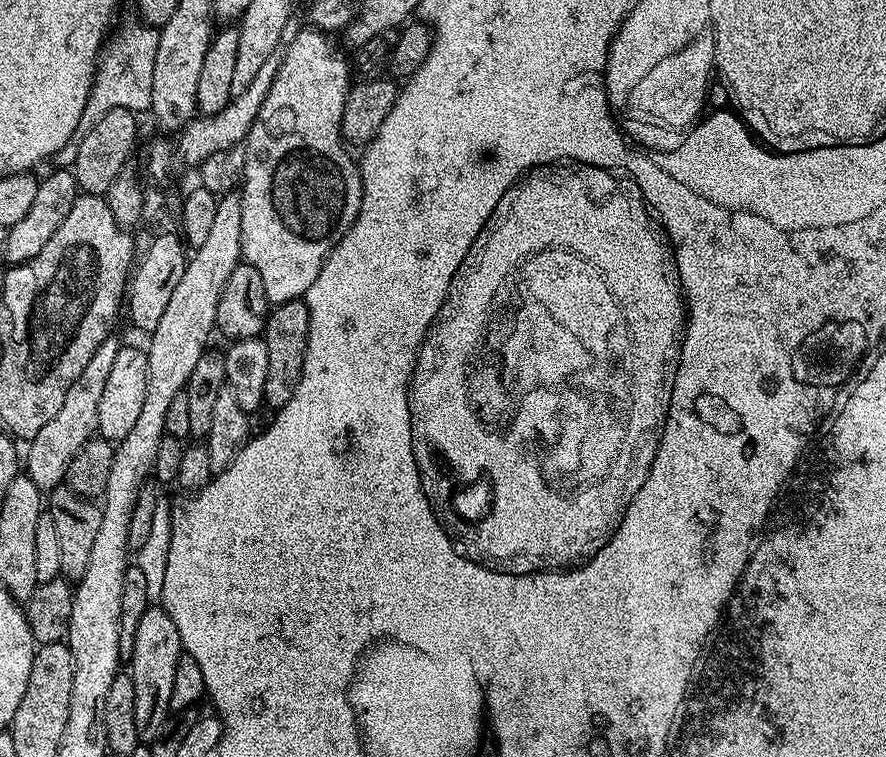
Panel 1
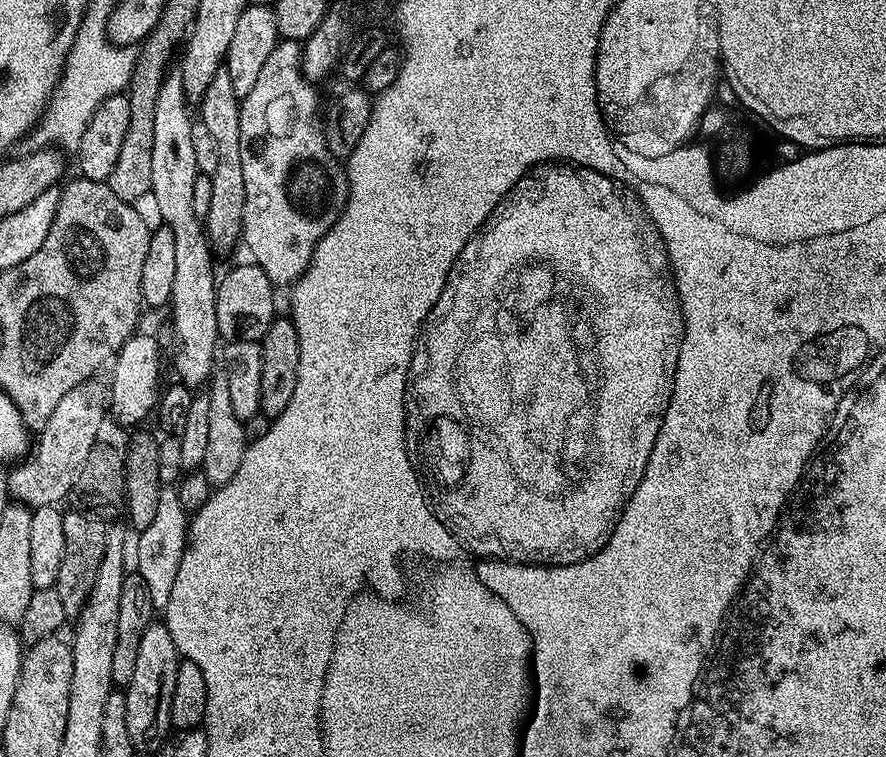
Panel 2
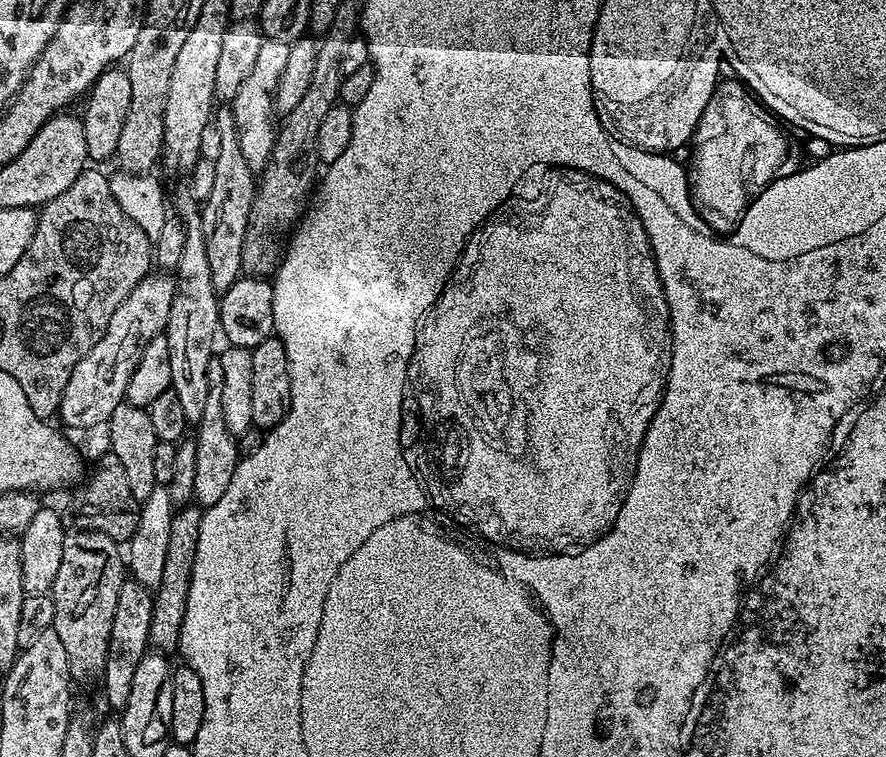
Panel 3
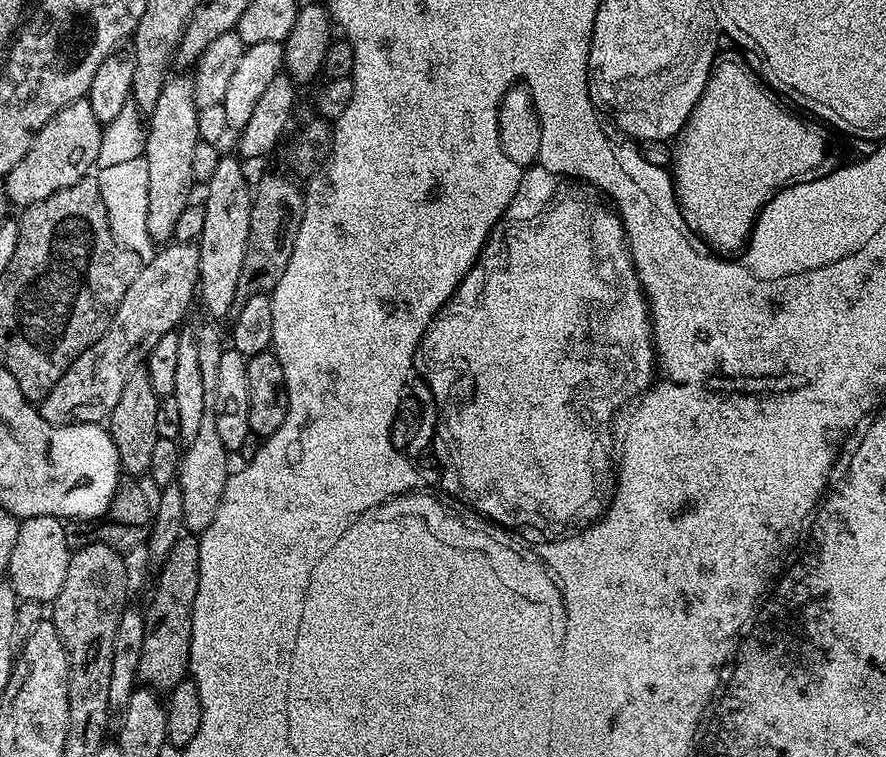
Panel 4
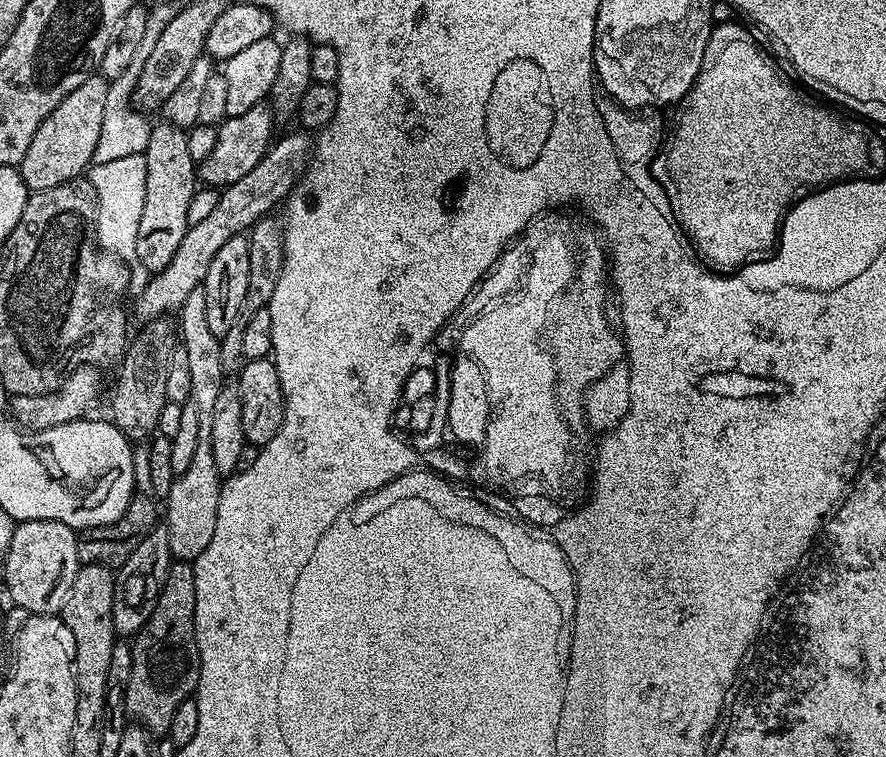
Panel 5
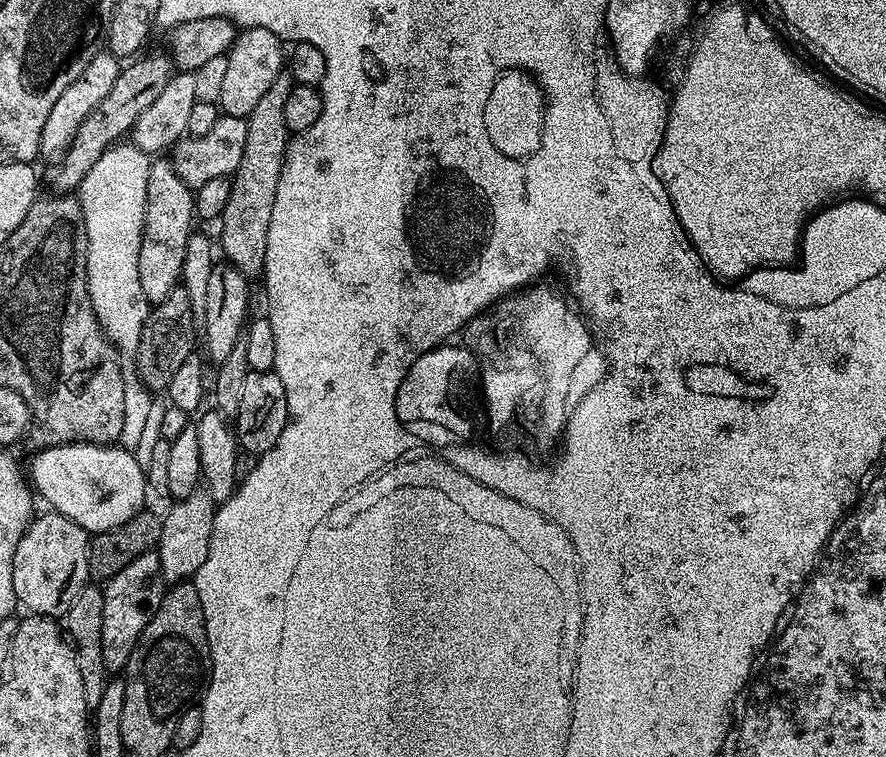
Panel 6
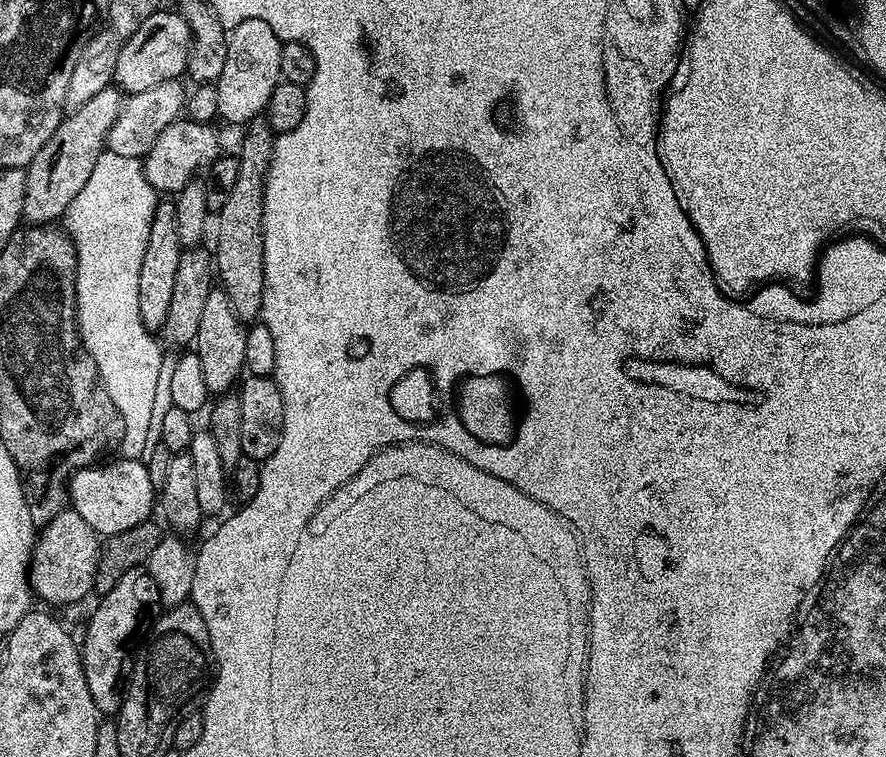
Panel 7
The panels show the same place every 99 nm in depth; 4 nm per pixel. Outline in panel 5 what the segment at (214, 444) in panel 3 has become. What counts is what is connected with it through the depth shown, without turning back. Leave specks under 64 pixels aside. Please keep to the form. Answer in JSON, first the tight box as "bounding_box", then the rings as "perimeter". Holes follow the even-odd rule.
{"bounding_box":[166,287,226,562],"perimeter":[[[203,287],[195,288],[178,310],[178,340],[186,350],[186,362],[190,365],[191,403],[198,410],[198,446],[194,458],[186,470],[177,475],[166,498],[168,504],[168,537],[173,561],[194,562],[212,544],[214,526],[220,521],[220,490],[222,477],[214,466],[214,450],[210,446],[210,418],[214,418],[214,402],[218,390],[226,383],[224,377],[224,352],[220,349],[221,337],[210,331],[206,322],[206,294]]]}

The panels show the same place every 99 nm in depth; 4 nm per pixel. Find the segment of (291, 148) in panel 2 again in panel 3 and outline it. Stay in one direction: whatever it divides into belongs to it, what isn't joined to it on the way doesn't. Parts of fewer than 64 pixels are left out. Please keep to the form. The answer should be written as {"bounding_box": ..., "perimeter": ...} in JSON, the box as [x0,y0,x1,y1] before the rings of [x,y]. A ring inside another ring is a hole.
{"bounding_box":[230,39,290,170],"perimeter":[[[264,39],[261,48],[258,49],[258,58],[255,59],[254,66],[246,77],[246,82],[242,82],[238,94],[230,101],[238,142],[242,146],[242,155],[253,170],[262,170],[268,165],[268,159],[276,141],[278,124],[274,119],[272,96],[276,93],[278,80],[282,78],[282,70],[286,70],[286,57],[289,54],[290,50],[286,42]]]}

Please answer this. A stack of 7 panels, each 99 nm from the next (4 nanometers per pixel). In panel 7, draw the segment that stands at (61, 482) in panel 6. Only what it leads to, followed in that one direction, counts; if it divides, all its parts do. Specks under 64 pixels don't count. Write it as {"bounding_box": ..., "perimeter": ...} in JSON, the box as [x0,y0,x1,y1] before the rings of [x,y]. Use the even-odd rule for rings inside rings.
{"bounding_box":[68,458,158,538],"perimeter":[[[116,458],[113,464],[108,463],[81,468],[72,475],[68,485],[70,506],[82,514],[92,529],[104,538],[122,534],[122,530],[130,530],[130,526],[138,526],[143,520],[149,519],[158,496],[157,489],[150,482],[147,463],[123,458]]]}

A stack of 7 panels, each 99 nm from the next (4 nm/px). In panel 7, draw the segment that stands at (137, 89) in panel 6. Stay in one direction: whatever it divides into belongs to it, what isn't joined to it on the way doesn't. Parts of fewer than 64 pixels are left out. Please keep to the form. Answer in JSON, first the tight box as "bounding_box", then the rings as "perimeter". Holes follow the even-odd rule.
{"bounding_box":[23,86,122,225],"perimeter":[[[115,86],[94,94],[90,102],[71,109],[54,130],[54,134],[50,134],[46,146],[34,154],[24,173],[26,194],[23,219],[29,225],[51,224],[59,221],[67,212],[70,202],[74,202],[74,197],[78,195],[78,190],[86,186],[90,173],[94,170],[94,162],[98,162],[106,150],[106,137],[110,126],[114,126],[114,118],[118,118],[121,103],[122,93]]]}

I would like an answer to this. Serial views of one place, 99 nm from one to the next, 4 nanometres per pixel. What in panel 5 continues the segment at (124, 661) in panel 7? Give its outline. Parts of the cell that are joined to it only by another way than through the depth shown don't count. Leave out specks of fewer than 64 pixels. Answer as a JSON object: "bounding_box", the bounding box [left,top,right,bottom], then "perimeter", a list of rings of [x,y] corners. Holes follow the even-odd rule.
{"bounding_box":[112,526,173,638],"perimeter":[[[157,526],[154,530],[150,530],[150,534],[141,538],[138,546],[134,546],[134,550],[126,558],[124,565],[115,569],[116,585],[114,586],[112,617],[117,637],[132,638],[144,629],[150,614],[154,614],[158,594],[166,582],[168,568],[173,562],[168,529]]]}

